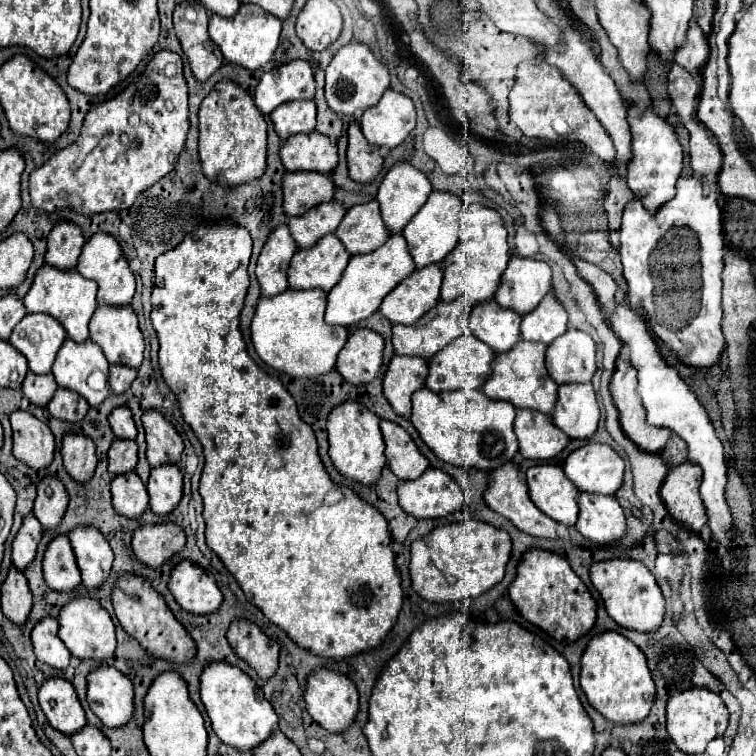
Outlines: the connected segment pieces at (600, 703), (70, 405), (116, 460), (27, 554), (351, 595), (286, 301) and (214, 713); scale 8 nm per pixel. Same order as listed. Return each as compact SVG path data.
M604 632L590 640L582 654L580 686L594 710L614 724L642 722L656 700L656 688L646 656L634 642L618 632Z
M62 388L56 390L54 398L48 402L46 408L52 418L58 418L58 420L70 422L70 424L82 422L90 410L90 406L84 398L78 398L78 394L68 394Z
M114 440L108 450L108 472L112 476L128 474L138 464L138 448L132 440Z
M28 514L24 518L20 532L16 534L16 538L12 542L12 560L20 572L24 572L32 564L32 560L36 558L36 550L38 550L40 540L42 540L42 526L34 518L34 514Z
M224 222L218 226L200 226L194 234L186 236L186 242L182 246L176 246L174 250L162 254L156 258L154 268L154 290L152 290L152 312L150 320L158 334L160 342L160 372L164 376L164 382L174 392L180 404L180 412L184 422L194 430L196 438L200 440L204 448L204 470L200 480L200 496L204 500L204 520L206 520L206 542L208 546L220 556L226 570L238 580L240 588L244 590L246 598L262 610L262 614L280 626L290 640L294 640L300 648L326 658L326 660L348 660L356 654L380 648L388 632L398 620L400 608L402 608L402 588L400 588L400 576L396 570L396 556L390 548L392 536L388 532L388 522L370 506L368 502L360 500L352 490L348 488L336 488L332 480L328 478L320 456L318 456L318 444L314 438L314 432L310 426L306 426L296 410L296 402L290 396L290 392L282 386L278 378L268 376L256 362L248 356L246 344L240 332L240 312L244 308L244 298L248 294L250 278L248 278L248 264L252 254L252 238L246 234L246 230Z
M286 290L274 298L260 298L252 320L252 342L258 356L274 370L292 378L314 378L334 370L340 350L348 340L348 330L324 322L326 294L294 294Z
M224 662L210 664L200 678L200 696L210 716L212 730L216 732L220 742L234 746L240 752L250 752L258 748L264 740L268 740L278 730L278 716L272 704L264 698L256 682L236 666Z

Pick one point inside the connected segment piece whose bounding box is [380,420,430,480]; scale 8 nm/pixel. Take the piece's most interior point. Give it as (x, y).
(404, 459)

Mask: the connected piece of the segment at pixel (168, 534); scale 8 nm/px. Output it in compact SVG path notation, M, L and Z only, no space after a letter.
M146 524L134 532L132 550L136 558L150 566L160 568L174 554L182 552L186 546L186 536L176 524Z

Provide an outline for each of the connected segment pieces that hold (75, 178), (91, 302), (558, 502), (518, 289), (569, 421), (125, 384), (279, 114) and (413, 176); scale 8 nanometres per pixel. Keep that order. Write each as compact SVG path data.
M156 52L138 80L126 86L118 96L96 104L84 118L80 136L68 148L56 152L44 166L30 174L30 200L36 210L46 214L68 206L78 214L92 216L100 212L120 212L134 204L138 194L158 184L178 162L188 134L188 90L182 74L182 58L174 52Z
M44 264L36 278L32 288L28 290L28 294L24 296L24 306L28 314L36 314L36 312L44 312L50 314L52 318L56 318L68 332L68 338L72 338L74 342L82 344L90 338L88 334L88 322L94 314L94 310L98 308L96 302L96 282L90 282L86 278L82 278L76 270L66 270L60 272L48 264Z
M538 464L526 472L532 502L552 520L574 526L578 518L578 488L556 464Z
M510 258L494 300L520 316L530 314L552 290L552 270L544 260Z
M566 384L558 388L554 424L574 440L590 440L598 428L600 408L592 384Z
M110 366L108 384L114 394L124 394L134 380L136 380L136 370L130 370L128 366Z
M290 102L286 106L280 106L270 114L270 120L274 124L276 134L280 140L288 140L296 134L308 134L316 126L316 106L314 102Z
M398 162L398 166L392 166L376 196L388 232L400 234L430 194L432 184L420 170L414 170L408 162Z

